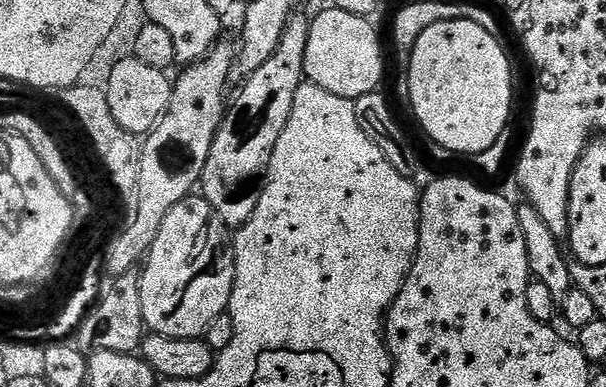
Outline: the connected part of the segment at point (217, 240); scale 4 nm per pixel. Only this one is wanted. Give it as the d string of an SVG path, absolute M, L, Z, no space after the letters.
M203 196L186 197L181 203L177 203L177 207L173 207L173 211L169 211L169 215L165 215L165 223L161 223L161 231L153 247L147 252L142 269L143 278L138 278L137 283L141 287L144 326L151 333L160 333L173 339L194 341L202 338L209 323L213 323L217 315L226 313L227 304L231 302L235 282L235 250L232 234L227 224L215 214L213 207Z

